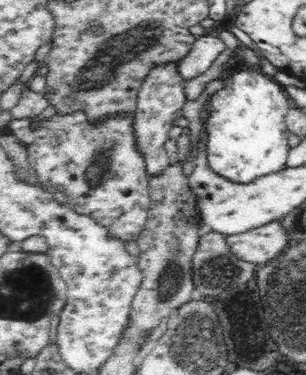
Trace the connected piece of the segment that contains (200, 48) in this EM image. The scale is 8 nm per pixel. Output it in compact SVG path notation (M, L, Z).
M201 35L192 43L190 51L178 61L178 71L185 81L199 76L208 68L221 52L225 50L225 43L219 37Z

